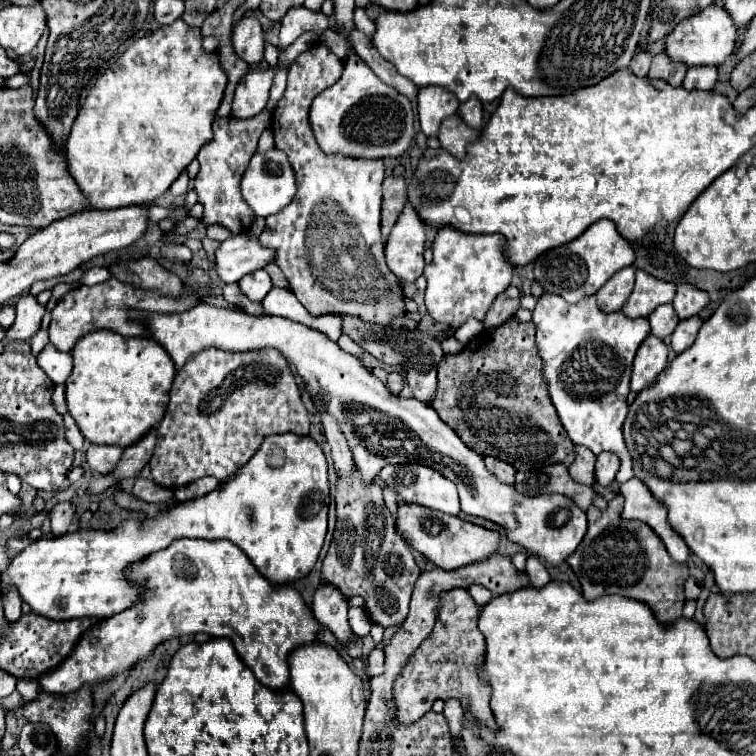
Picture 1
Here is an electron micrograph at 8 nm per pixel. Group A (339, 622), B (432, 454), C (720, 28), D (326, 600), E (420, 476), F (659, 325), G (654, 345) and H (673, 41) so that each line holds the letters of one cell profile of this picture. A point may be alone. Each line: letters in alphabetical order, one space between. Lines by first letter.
A D
B
C H
E
F
G

